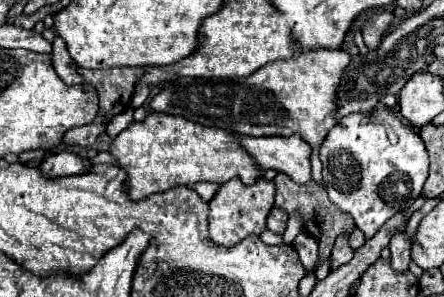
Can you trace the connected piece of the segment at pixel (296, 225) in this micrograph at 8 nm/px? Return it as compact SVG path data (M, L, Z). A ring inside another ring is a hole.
M291 214L289 222L287 222L287 230L283 234L283 242L291 244L295 240L295 236L301 234L301 232L303 232L303 218L301 218L301 214Z

